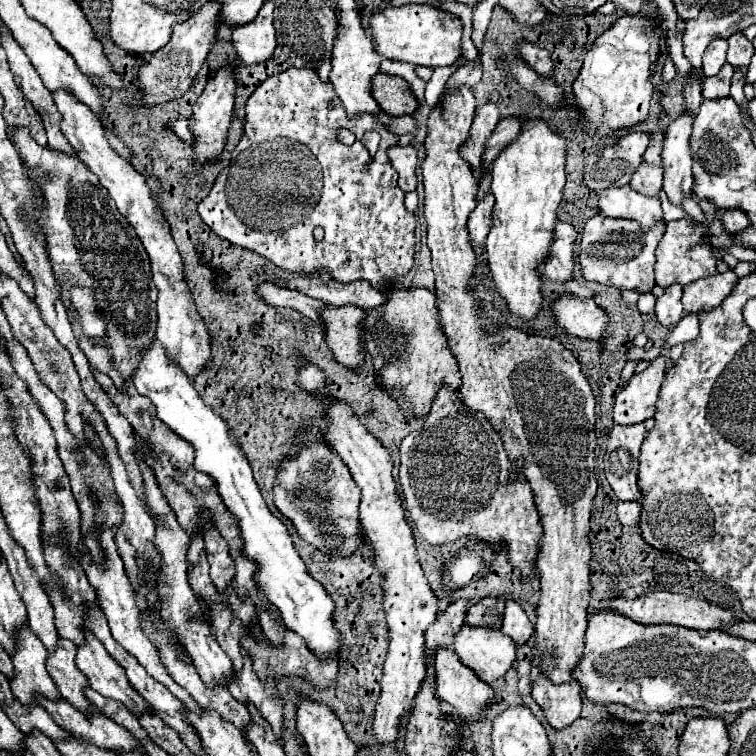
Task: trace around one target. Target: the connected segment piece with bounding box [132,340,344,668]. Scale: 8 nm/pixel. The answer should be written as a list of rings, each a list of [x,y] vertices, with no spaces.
[[[156,340],[146,348],[142,362],[134,370],[132,382],[140,394],[152,400],[158,418],[170,430],[174,430],[178,436],[182,436],[194,446],[196,450],[194,468],[206,472],[216,480],[218,492],[226,508],[240,522],[244,538],[244,554],[258,562],[258,572],[254,578],[260,590],[268,596],[268,600],[274,606],[278,606],[282,618],[286,620],[286,626],[306,640],[308,648],[314,652],[314,656],[318,656],[320,664],[328,664],[334,660],[338,668],[342,668],[344,666],[344,660],[340,658],[342,634],[334,624],[336,604],[328,596],[326,588],[322,588],[322,584],[306,572],[306,562],[302,562],[302,558],[298,556],[286,524],[280,518],[276,518],[266,506],[260,488],[252,476],[248,460],[228,438],[226,422],[216,412],[206,408],[192,380],[174,362],[170,362],[166,350]]]

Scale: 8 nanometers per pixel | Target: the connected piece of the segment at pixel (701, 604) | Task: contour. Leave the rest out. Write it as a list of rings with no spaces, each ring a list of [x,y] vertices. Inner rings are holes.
[[[664,590],[648,592],[634,600],[616,596],[610,600],[610,610],[624,614],[628,618],[634,618],[636,622],[642,622],[642,624],[676,624],[676,626],[684,626],[684,628],[692,628],[692,630],[716,630],[716,628],[722,628],[722,624],[736,620],[728,610],[718,608],[706,600],[690,598],[684,594],[672,594],[672,592],[664,592]]]

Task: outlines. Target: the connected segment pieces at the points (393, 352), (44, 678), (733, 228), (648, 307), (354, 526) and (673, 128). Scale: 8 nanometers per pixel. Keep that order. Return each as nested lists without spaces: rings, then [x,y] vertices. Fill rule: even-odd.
[[[394,288],[386,294],[386,304],[366,312],[366,350],[374,360],[374,368],[382,386],[404,390],[410,398],[408,406],[412,408],[412,414],[428,414],[440,386],[448,384],[454,390],[462,386],[458,362],[450,352],[450,344],[442,332],[442,322],[438,320],[436,294],[424,288]]]
[[[24,626],[22,632],[18,634],[16,654],[12,660],[14,680],[10,680],[10,686],[14,696],[26,708],[38,704],[38,696],[62,700],[62,694],[58,692],[54,680],[50,680],[50,674],[46,672],[46,660],[48,660],[46,648],[34,636],[34,632],[30,632],[30,628]]]
[[[730,210],[730,212],[722,214],[722,222],[724,222],[724,228],[726,228],[728,234],[736,234],[738,230],[746,228],[750,220],[746,218],[746,212],[742,212],[742,210]]]
[[[644,292],[644,294],[640,294],[640,300],[638,300],[638,310],[642,312],[642,314],[652,314],[654,312],[654,304],[656,304],[656,296],[652,294],[652,292]]]
[[[312,444],[302,448],[296,458],[282,462],[274,484],[274,504],[294,522],[298,534],[318,550],[342,556],[356,550],[360,542],[360,492],[346,464],[342,464],[342,458],[328,444]]]
[[[684,112],[682,116],[678,116],[666,130],[666,140],[664,140],[664,148],[662,148],[662,168],[664,168],[664,192],[668,194],[670,202],[674,206],[684,204],[686,198],[692,198],[692,156],[690,156],[690,128],[692,128],[692,116],[688,112]]]

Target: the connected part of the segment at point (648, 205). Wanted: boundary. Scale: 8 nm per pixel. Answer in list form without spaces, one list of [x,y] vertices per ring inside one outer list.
[[[630,186],[608,188],[600,192],[598,208],[604,216],[610,216],[610,218],[636,220],[642,226],[642,230],[650,230],[652,226],[664,220],[660,200],[638,194]]]

